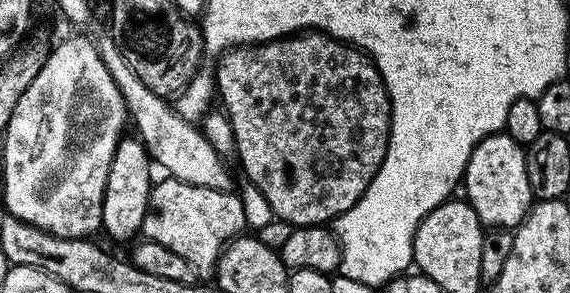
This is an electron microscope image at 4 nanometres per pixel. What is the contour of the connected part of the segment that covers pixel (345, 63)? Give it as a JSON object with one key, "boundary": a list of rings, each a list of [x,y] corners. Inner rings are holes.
{"boundary":[[[300,31],[294,35],[283,35],[278,38],[280,41],[267,41],[254,45],[237,45],[234,49],[227,50],[218,58],[219,66],[213,69],[215,87],[218,100],[223,100],[222,108],[227,114],[229,123],[233,127],[235,136],[234,152],[239,153],[239,161],[247,172],[247,177],[263,192],[267,205],[272,209],[274,216],[280,221],[287,222],[291,227],[300,225],[327,225],[334,222],[349,207],[361,199],[361,195],[369,187],[373,175],[381,167],[381,163],[387,154],[387,140],[391,134],[391,100],[387,97],[387,88],[381,79],[379,69],[375,62],[361,49],[340,41],[329,33],[318,31]]]}

